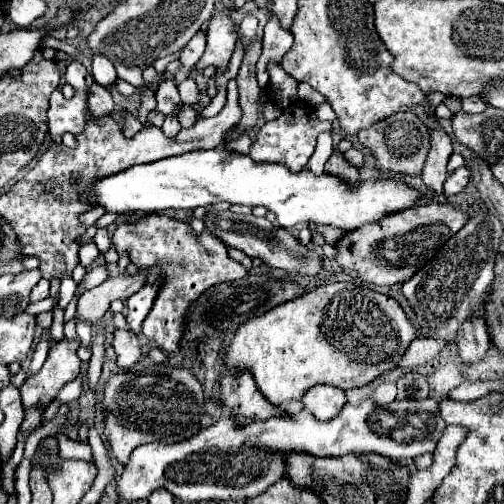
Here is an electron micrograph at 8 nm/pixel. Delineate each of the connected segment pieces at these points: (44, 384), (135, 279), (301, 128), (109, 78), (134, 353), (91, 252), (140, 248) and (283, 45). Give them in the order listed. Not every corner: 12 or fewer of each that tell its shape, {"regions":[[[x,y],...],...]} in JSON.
{"regions":[[[80,341],[52,343],[20,387],[24,411],[44,409],[80,375]],[[124,273],[84,291],[76,321],[100,321],[114,299],[128,299],[144,273]],[[284,109],[252,143],[256,163],[306,167],[316,137],[330,131],[316,111]],[[104,55],[92,57],[92,77],[102,87],[114,85],[116,69]],[[114,329],[116,363],[130,369],[142,355],[132,331]],[[94,241],[80,247],[80,265],[92,265],[100,251]],[[144,215],[112,245],[158,271],[142,333],[180,353],[186,317],[214,285],[246,277],[226,245]],[[270,17],[262,55],[256,63],[258,85],[268,85],[266,65],[280,61],[292,47],[292,33]]]}

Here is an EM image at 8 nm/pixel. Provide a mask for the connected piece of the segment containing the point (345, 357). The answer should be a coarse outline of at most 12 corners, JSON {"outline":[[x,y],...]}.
{"outline":[[322,285],[240,325],[226,347],[278,407],[398,365],[396,299]]}

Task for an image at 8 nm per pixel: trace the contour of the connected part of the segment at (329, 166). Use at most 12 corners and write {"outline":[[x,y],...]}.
{"outline":[[334,151],[326,163],[326,173],[356,185],[358,169]]}

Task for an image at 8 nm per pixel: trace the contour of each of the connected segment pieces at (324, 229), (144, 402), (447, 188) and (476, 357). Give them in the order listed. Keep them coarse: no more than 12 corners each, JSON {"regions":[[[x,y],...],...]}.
{"regions":[[[318,226],[326,243],[336,244],[348,231]],[[168,363],[106,383],[104,433],[120,463],[182,443],[206,413],[192,371]],[[468,167],[456,169],[444,183],[444,197],[464,191],[470,181]],[[480,321],[460,331],[458,353],[466,365],[480,363],[490,349],[490,337]]]}

